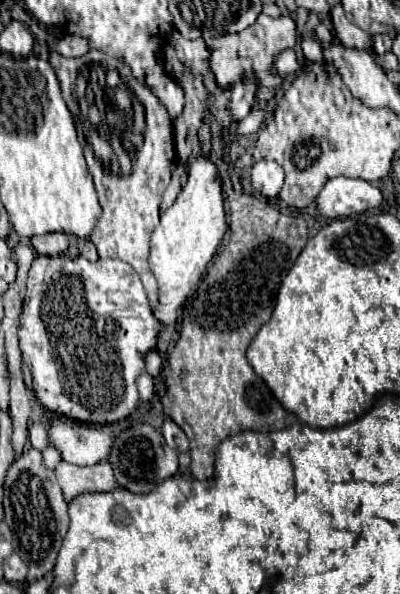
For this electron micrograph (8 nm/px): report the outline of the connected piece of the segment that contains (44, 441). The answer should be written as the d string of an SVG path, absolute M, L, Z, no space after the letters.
M30 423L30 445L38 451L42 451L46 445L48 445L48 433L44 431L44 425L42 423Z

